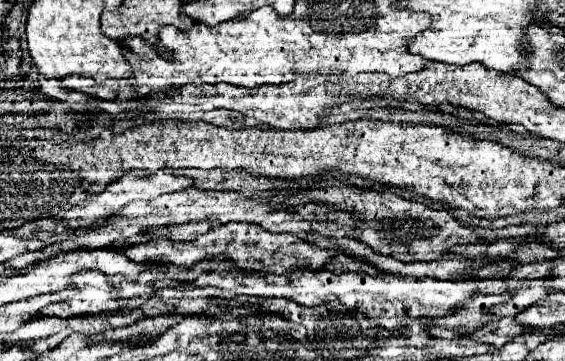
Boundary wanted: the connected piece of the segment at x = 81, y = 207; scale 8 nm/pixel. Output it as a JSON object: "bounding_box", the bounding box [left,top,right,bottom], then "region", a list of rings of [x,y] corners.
{"bounding_box":[57,170,192,220],"region":[[[162,170],[154,172],[154,174],[144,174],[144,176],[138,176],[138,174],[124,174],[122,178],[118,178],[116,182],[108,184],[104,192],[96,194],[96,196],[88,196],[84,202],[80,202],[76,206],[68,210],[60,210],[57,217],[69,220],[81,218],[84,220],[100,220],[100,218],[106,218],[118,210],[122,210],[128,202],[132,200],[150,200],[150,198],[158,198],[162,194],[168,194],[168,192],[178,192],[178,190],[186,190],[192,186],[192,180],[190,178],[184,178],[184,176],[172,176],[172,174],[166,174]]]}

